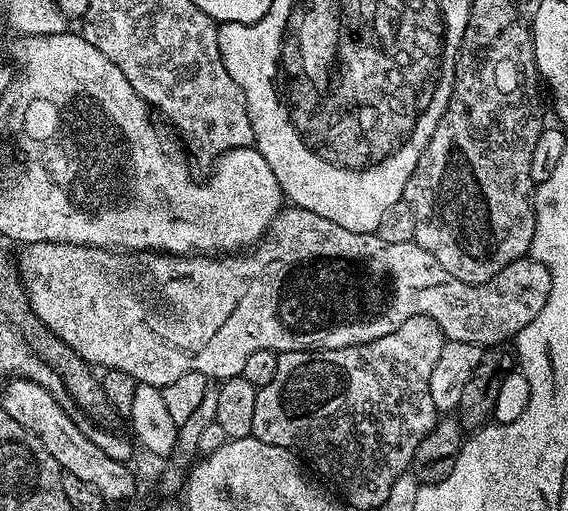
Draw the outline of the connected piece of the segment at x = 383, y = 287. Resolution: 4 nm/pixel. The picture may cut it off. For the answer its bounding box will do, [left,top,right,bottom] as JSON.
[16,206,552,389]

